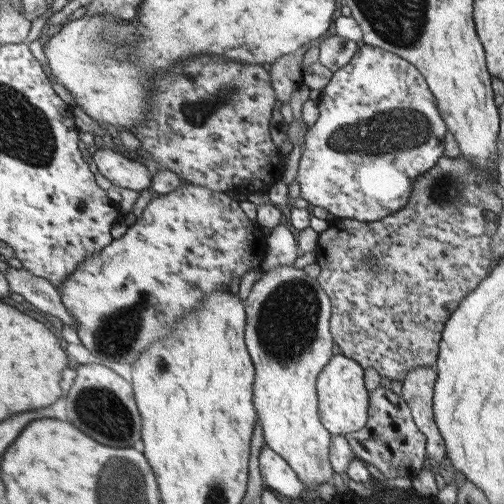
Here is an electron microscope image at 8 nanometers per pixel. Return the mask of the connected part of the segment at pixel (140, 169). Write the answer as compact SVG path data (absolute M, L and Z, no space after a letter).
M98 149L96 156L93 156L93 164L97 166L98 172L110 180L110 185L132 190L138 194L140 190L146 190L152 180L148 174L148 167L114 150Z

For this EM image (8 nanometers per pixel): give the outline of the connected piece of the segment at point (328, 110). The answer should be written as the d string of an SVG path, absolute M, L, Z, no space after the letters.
M365 44L357 47L357 51L350 59L350 62L334 72L331 80L326 87L321 90L321 97L317 101L319 108L319 118L315 124L308 128L305 135L304 152L300 158L300 165L296 176L296 182L300 187L300 196L307 200L312 206L318 206L334 214L336 219L354 219L366 222L377 222L383 220L386 216L401 211L409 202L413 185L421 174L428 172L432 167L438 164L442 156L445 156L445 142L449 130L446 128L445 120L442 120L440 108L437 104L437 98L430 90L428 82L425 80L422 72L410 64L405 57L398 56L397 53L388 52L383 48L378 48Z

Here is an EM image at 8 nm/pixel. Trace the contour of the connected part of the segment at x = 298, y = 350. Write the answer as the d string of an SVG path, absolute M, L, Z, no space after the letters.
M293 266L263 269L262 279L254 283L246 299L246 344L252 356L256 378L254 379L254 406L263 428L266 444L277 452L297 472L309 488L330 482L334 476L329 452L331 434L321 423L316 381L320 372L334 354L334 342L330 336L330 300L319 282L312 282L304 270Z

